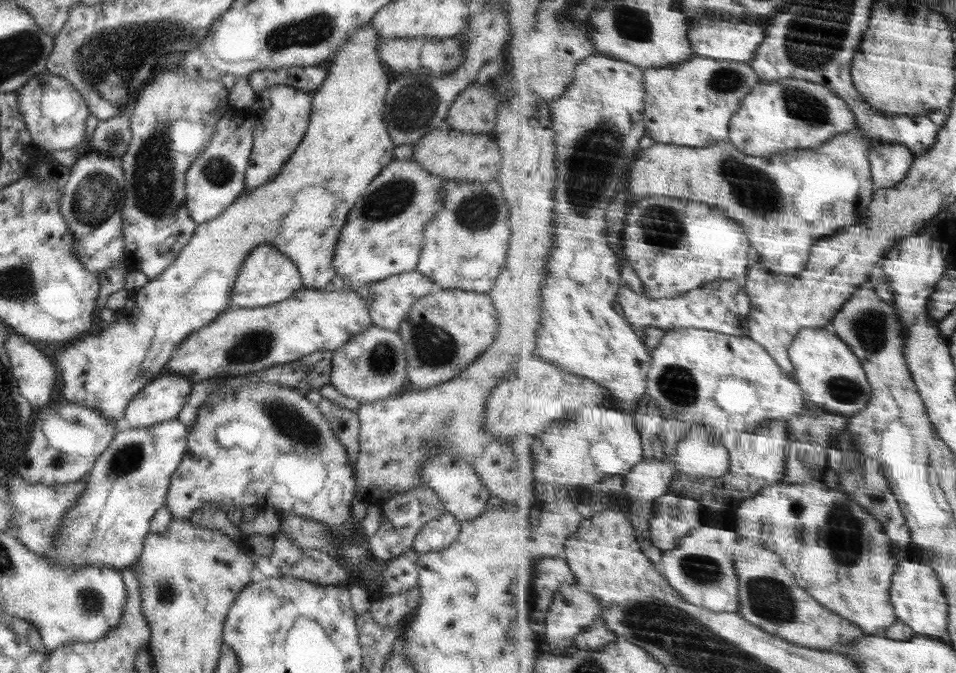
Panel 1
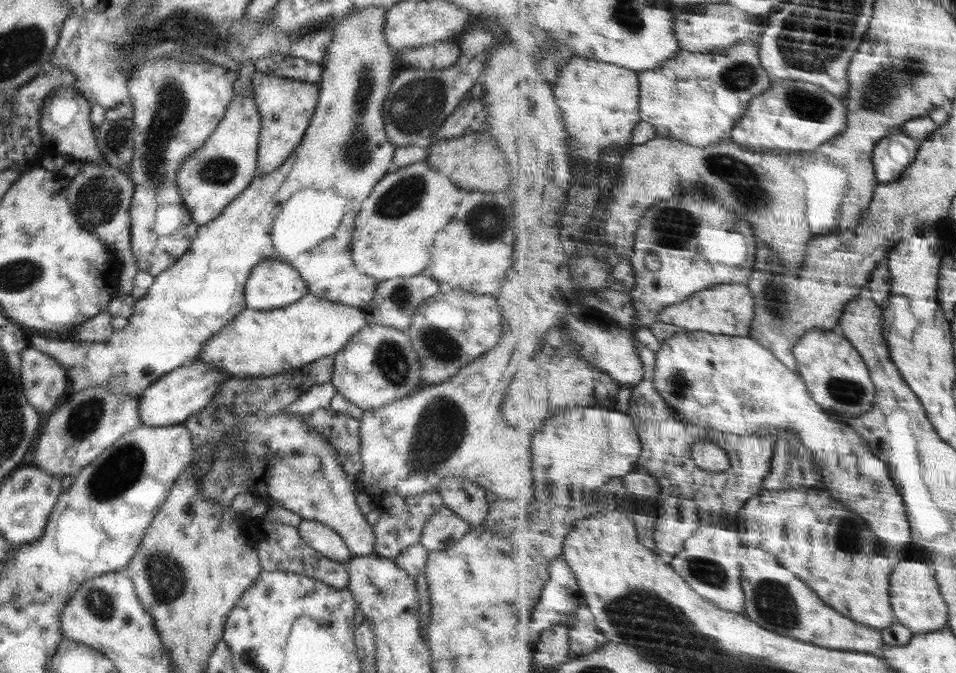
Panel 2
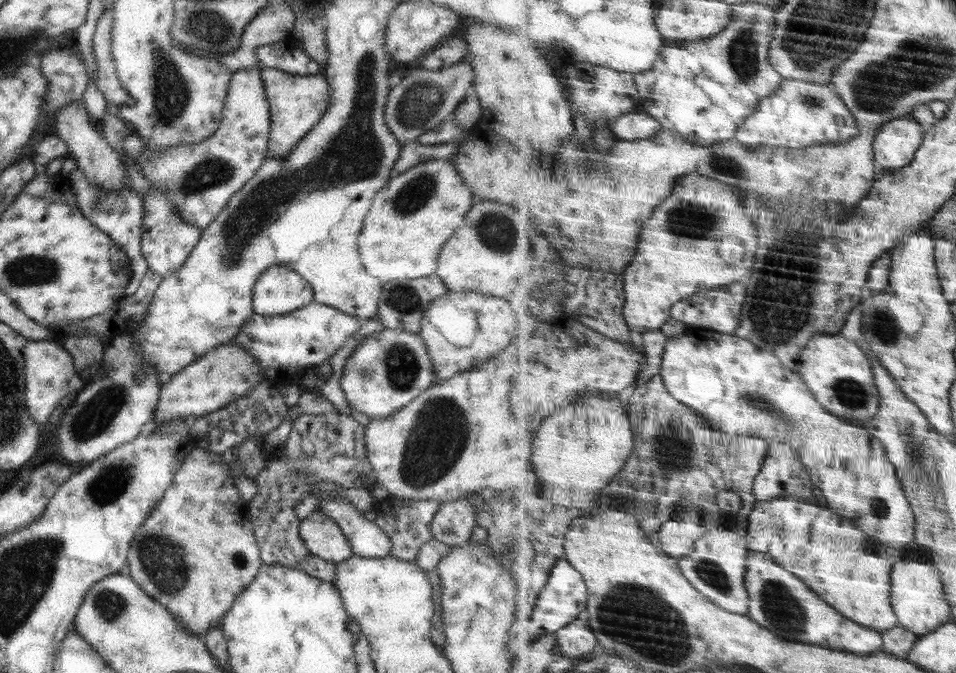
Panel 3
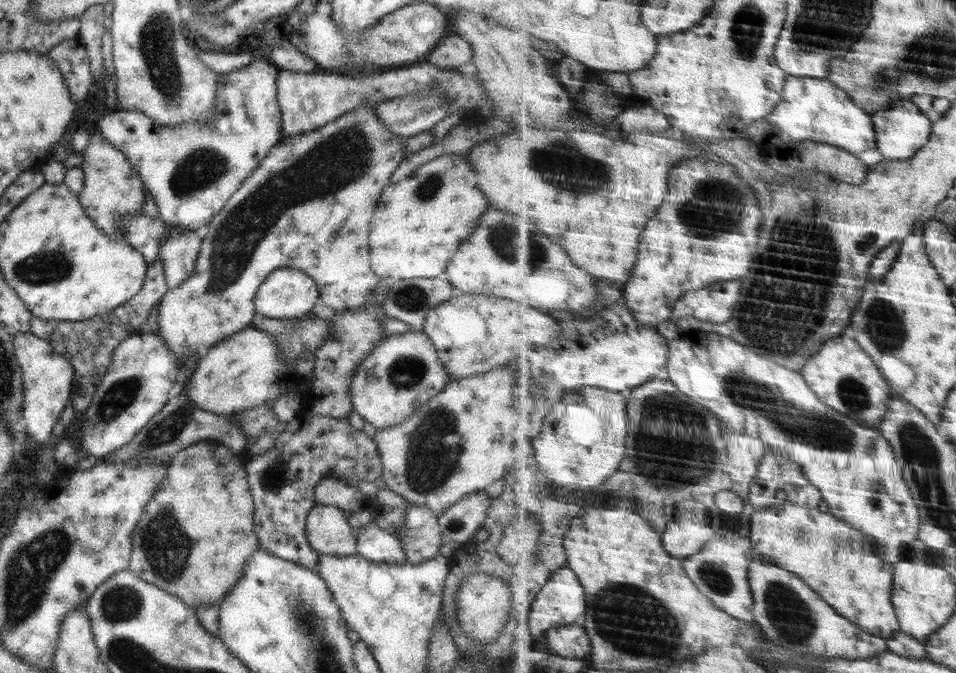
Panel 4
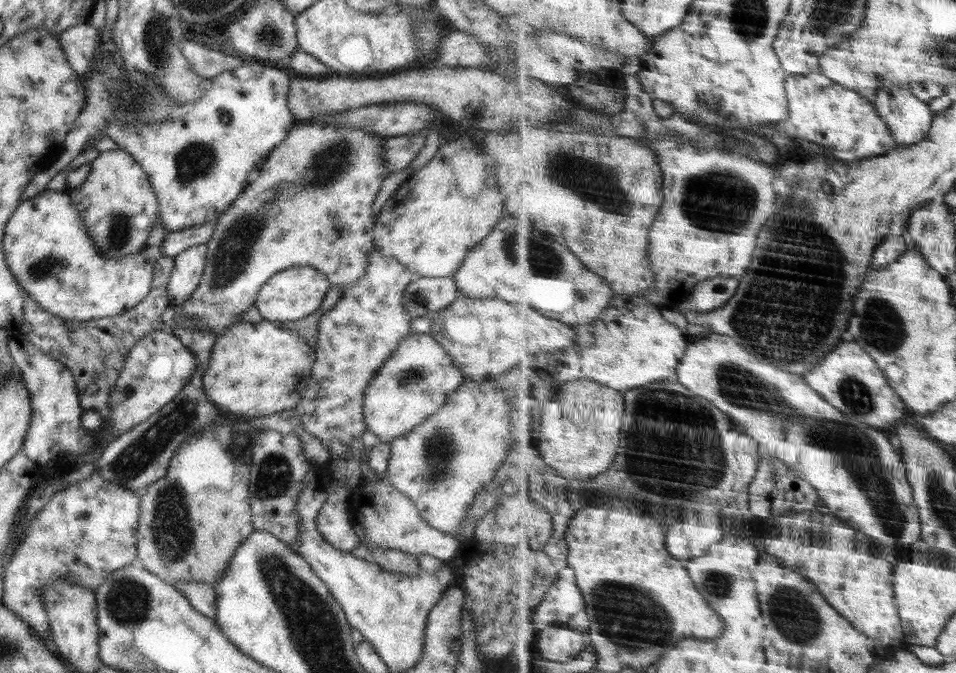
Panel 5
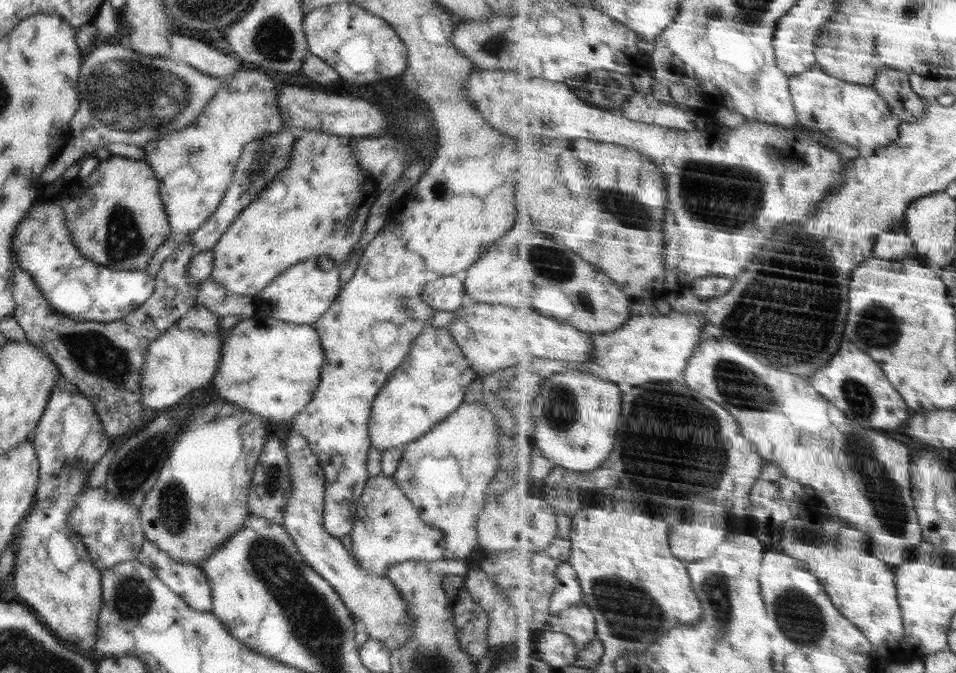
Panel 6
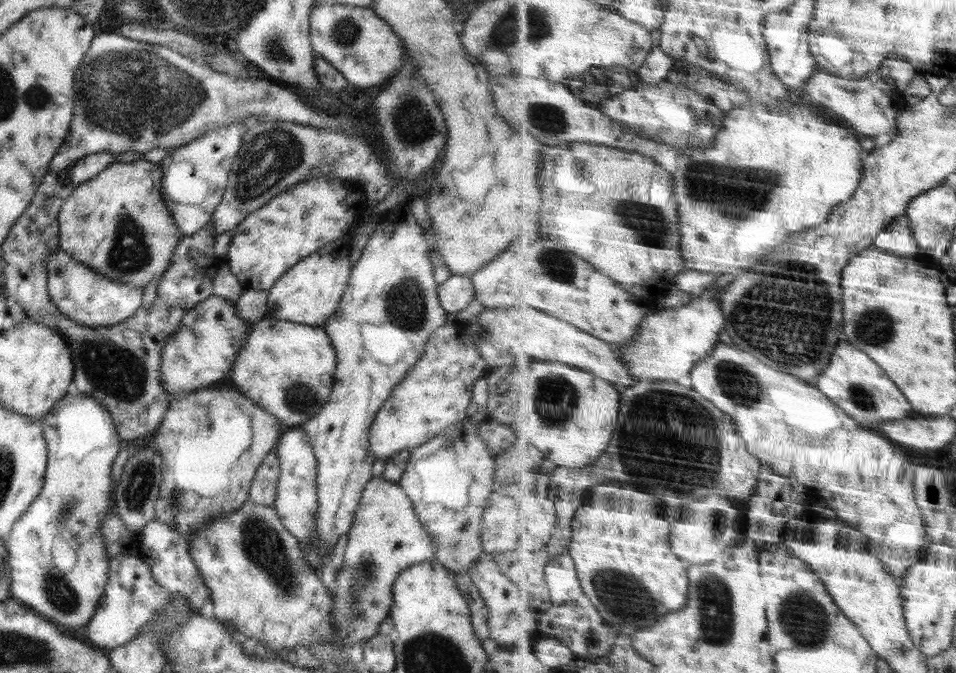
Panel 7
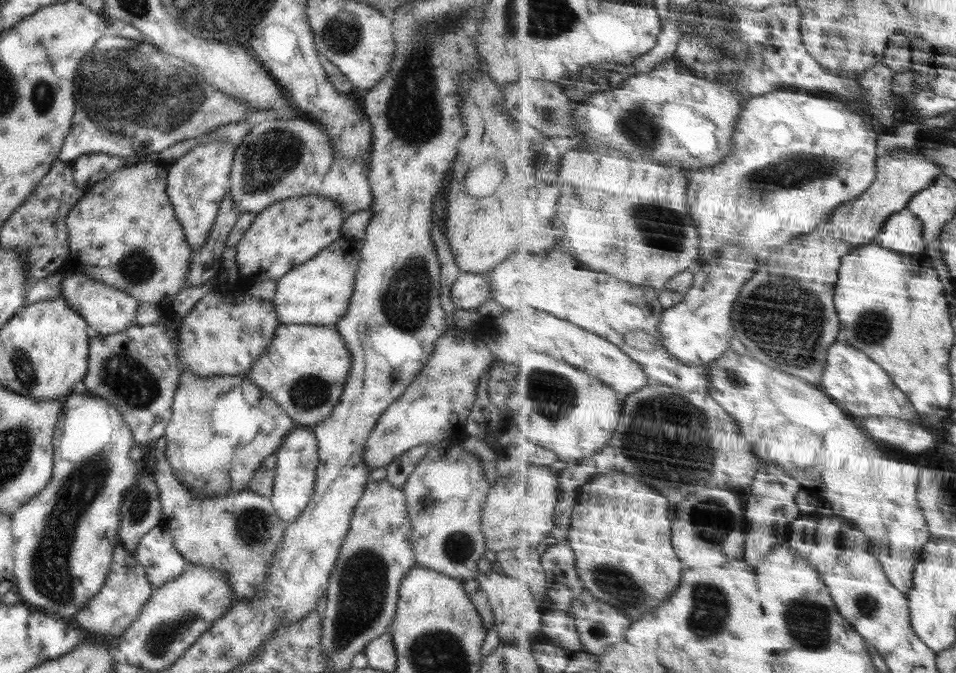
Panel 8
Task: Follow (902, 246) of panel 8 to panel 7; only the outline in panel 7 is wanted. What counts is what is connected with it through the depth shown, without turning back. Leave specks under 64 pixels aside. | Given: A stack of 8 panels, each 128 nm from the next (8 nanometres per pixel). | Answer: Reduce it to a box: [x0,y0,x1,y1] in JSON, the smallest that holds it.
[875,214,920,255]

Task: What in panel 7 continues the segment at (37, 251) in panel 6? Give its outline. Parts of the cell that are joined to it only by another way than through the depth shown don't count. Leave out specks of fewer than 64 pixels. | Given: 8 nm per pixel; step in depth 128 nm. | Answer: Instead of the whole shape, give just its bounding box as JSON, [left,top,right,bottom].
[48,250,143,328]

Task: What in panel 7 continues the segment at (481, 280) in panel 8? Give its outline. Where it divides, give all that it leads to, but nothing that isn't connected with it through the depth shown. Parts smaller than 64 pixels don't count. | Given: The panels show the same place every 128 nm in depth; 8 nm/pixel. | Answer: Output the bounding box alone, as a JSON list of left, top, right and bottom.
[436,275,474,313]

